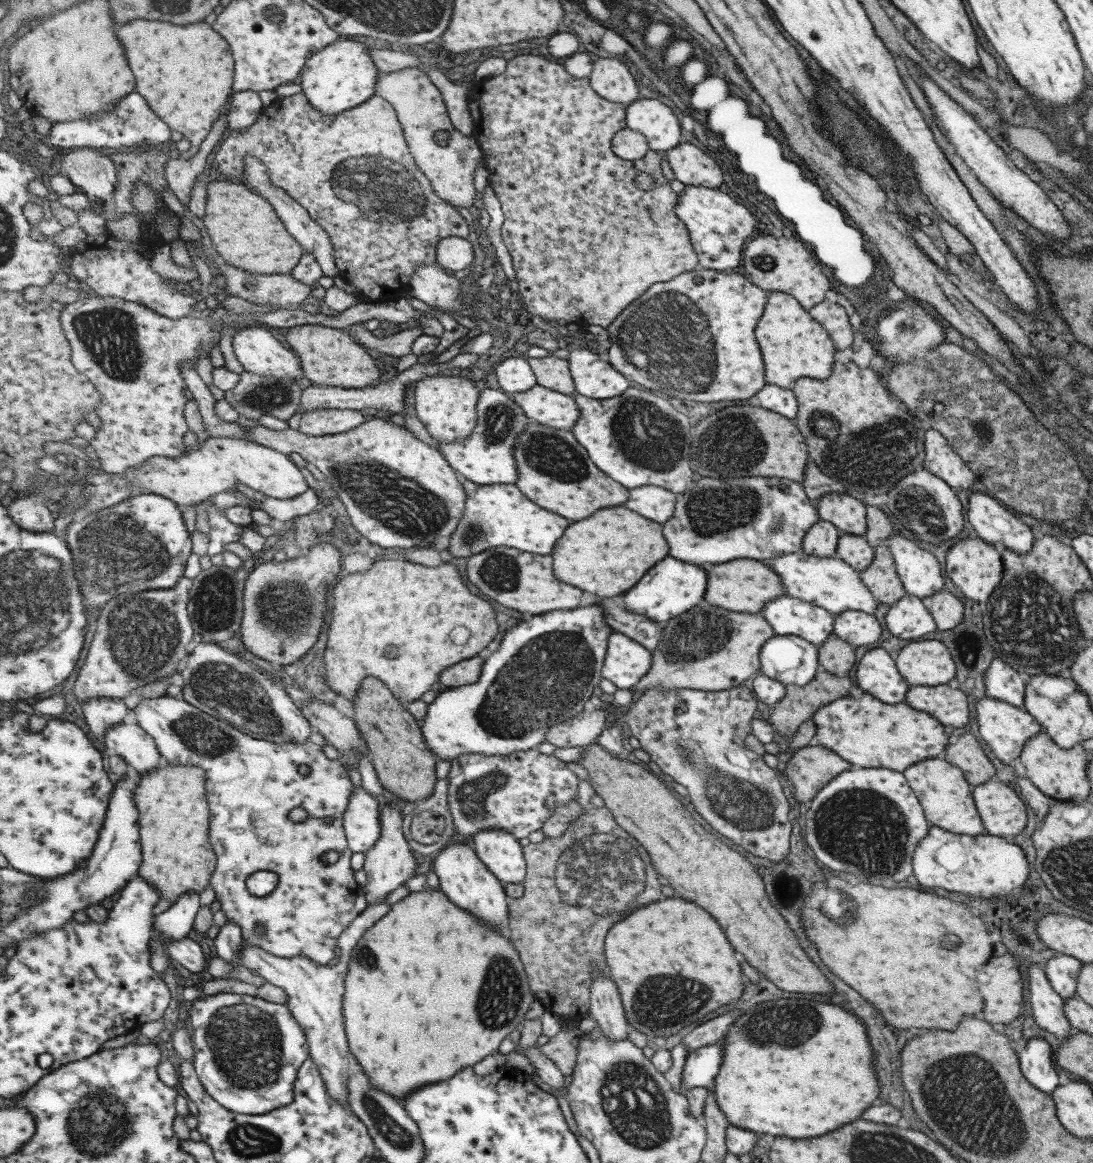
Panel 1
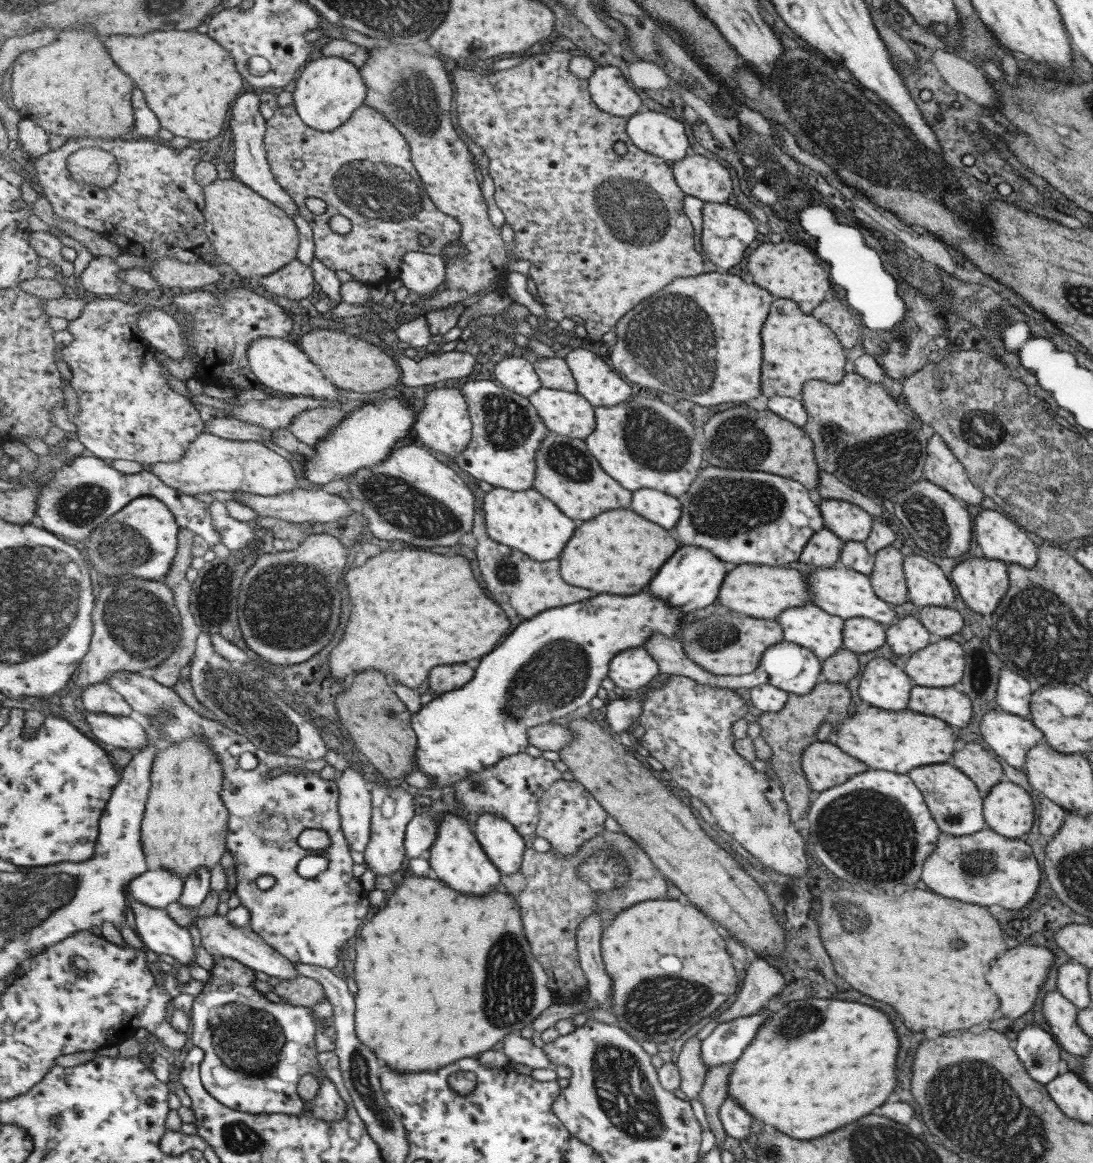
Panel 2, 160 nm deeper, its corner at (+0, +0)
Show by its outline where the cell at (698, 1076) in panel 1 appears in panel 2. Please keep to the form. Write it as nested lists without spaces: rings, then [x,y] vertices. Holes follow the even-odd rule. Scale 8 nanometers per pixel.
[[[764,1007],[751,1016],[716,1025],[711,1034],[700,1041],[699,1060],[705,1069],[735,1063],[742,1050],[754,1039],[763,1020],[769,1017],[771,1012]]]

